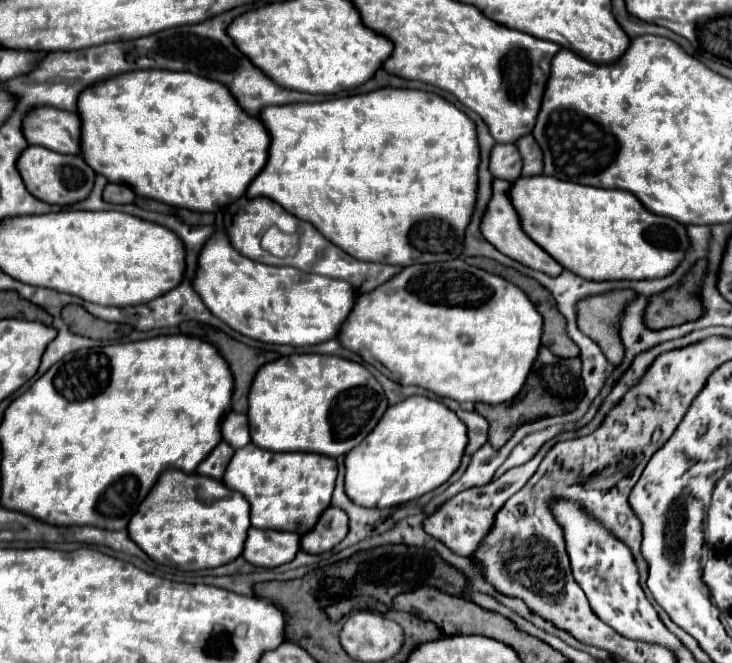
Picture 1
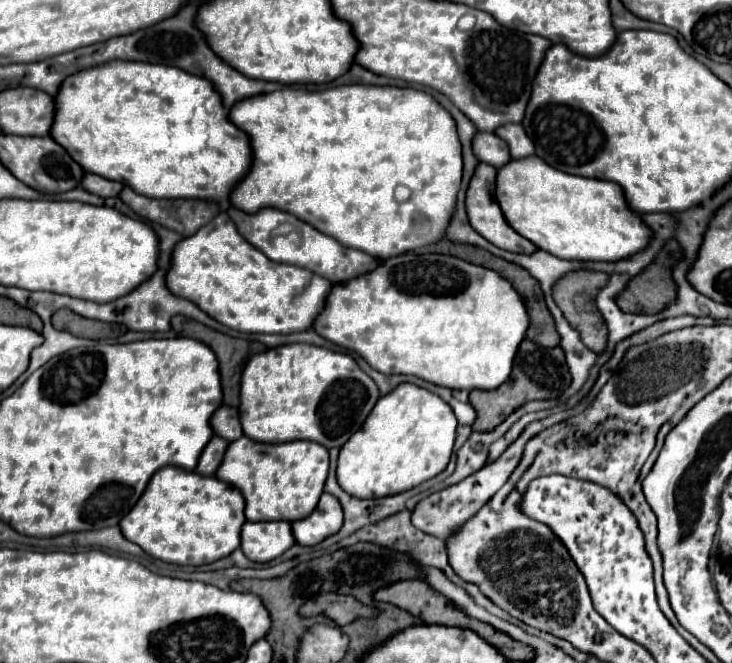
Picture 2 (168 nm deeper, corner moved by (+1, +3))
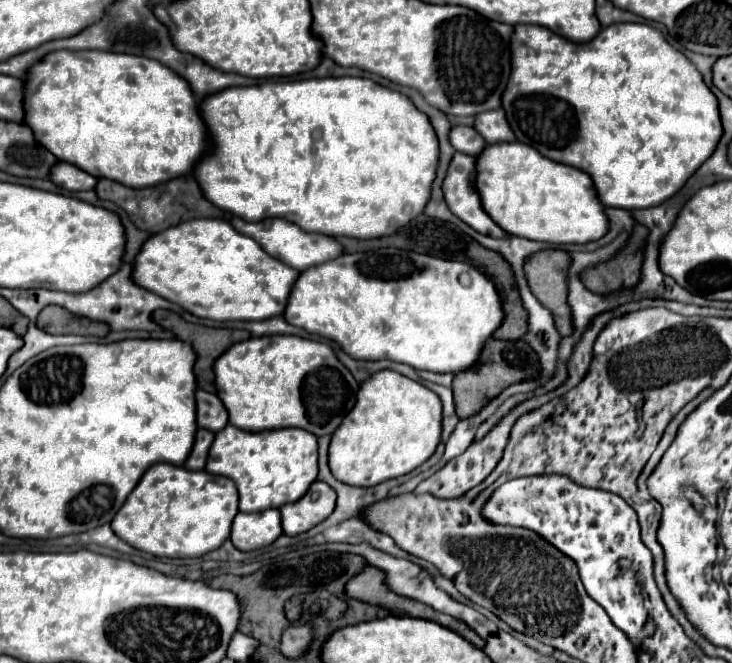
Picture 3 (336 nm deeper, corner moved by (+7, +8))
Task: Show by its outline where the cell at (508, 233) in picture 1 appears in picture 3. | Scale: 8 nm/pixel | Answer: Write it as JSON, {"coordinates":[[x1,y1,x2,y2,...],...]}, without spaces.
{"coordinates":[[454,153,442,181,442,193,448,209,478,233,488,233,490,237,506,237,508,233,502,231,482,209,474,185,474,175,474,157,468,157,466,153]]}

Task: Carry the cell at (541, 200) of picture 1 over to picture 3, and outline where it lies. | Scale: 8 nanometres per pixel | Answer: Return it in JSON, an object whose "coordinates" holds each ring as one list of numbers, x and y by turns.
{"coordinates":[[520,141,492,143,476,157,476,189,484,211,510,235,546,243,586,243,608,231,602,205,592,189,590,177,536,153]]}

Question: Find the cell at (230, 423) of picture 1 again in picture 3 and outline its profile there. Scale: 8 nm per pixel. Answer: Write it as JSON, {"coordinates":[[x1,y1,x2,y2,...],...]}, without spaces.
{"coordinates":[[196,389,196,423,214,433,228,425,226,407,214,393]]}

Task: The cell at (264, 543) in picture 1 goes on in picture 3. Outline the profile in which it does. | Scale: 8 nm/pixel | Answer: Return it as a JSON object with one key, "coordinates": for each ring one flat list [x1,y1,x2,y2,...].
{"coordinates":[[266,509,264,513,238,513,232,523,230,541,240,551,256,551,274,543,280,535,280,511]]}

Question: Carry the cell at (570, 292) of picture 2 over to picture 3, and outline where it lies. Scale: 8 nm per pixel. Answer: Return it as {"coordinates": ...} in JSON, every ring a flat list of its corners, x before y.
{"coordinates":[[542,249,538,253,532,253,524,261,524,273,526,273,526,281,530,285,530,291,534,293,534,297,546,309,550,309,558,333,560,335,570,335,572,333,572,315,570,315,568,303,566,303,568,285,564,281,564,269,568,269,568,253,562,251,562,249]]}

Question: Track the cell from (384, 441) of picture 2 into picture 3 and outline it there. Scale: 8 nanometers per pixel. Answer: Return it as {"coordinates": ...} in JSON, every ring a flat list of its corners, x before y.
{"coordinates":[[378,371,360,383,354,409,330,439,330,469,348,485,378,485,422,465,438,443,440,399,436,393,396,371]]}

